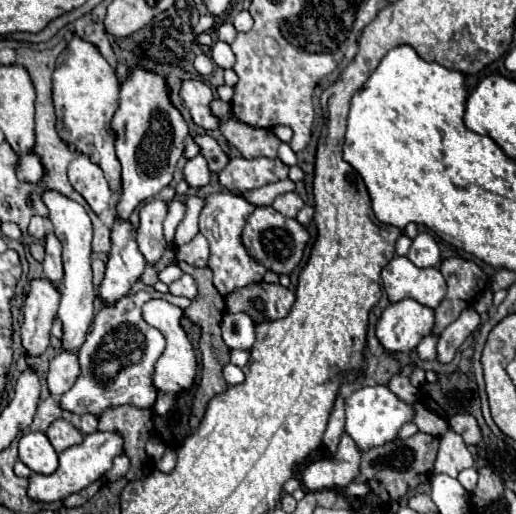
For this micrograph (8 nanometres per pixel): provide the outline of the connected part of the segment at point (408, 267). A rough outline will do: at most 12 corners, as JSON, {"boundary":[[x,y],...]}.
{"boundary":[[406,257],[382,269],[390,303],[414,299],[436,309],[446,295],[438,269]]}

